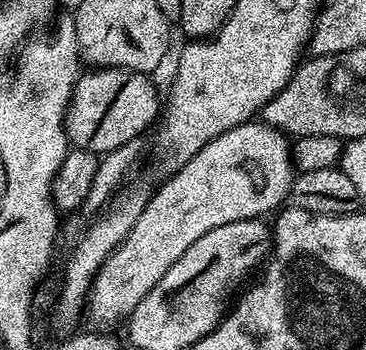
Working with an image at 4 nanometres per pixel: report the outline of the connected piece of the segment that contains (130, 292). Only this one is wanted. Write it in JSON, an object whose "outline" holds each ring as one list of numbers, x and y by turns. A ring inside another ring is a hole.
{"outline":[[251,120,240,124,220,136,216,136,208,144,204,144,204,148,200,148,200,152,196,152,196,156,192,156,192,160,188,160,188,164,184,164,184,168,174,171,163,181,166,183,158,191,155,189,151,193,149,200,146,201,144,212,140,212,140,220,136,220,136,224,132,224,132,232,128,232,126,239,110,253,108,260,104,260,104,264,98,269,98,275,94,277,94,283,90,289,90,296,85,308,88,318,90,314,91,320,98,325,95,326,98,328,106,328,109,322,118,322,121,318,123,321,134,311,136,304,140,304,140,300,144,300,144,296,148,296,148,292,152,292,152,288,156,288,156,284,160,284,160,276,164,276,164,272,168,272,168,268,172,268,172,264,176,264,176,260,180,260,180,256,184,256,184,252,188,252,188,248,192,244,196,244,196,240,200,240,200,236,204,236,204,232,212,232,212,228,220,228,220,224,236,224,236,220,248,220,249,218,261,219,266,216,262,214,268,213,269,210,275,209,274,211,277,211,283,205,281,202,290,198,290,186,294,182,295,173,291,139,281,130,267,125,262,120]]}

